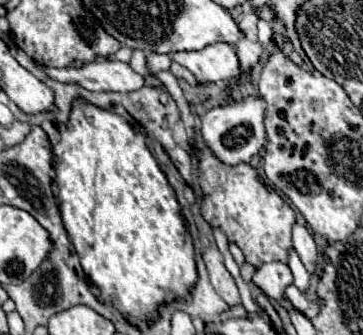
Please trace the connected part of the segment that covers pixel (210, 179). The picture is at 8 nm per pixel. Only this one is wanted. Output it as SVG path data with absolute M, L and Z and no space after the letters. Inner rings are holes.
M196 141L192 145L190 155L198 161L198 167L200 167L198 181L200 181L202 193L204 193L200 211L202 211L202 217L210 223L210 227L220 229L228 237L228 243L238 245L246 257L246 263L260 267L260 265L270 263L270 261L286 261L288 249L292 247L292 233L290 231L292 231L292 225L296 221L294 211L288 207L288 203L282 201L282 197L260 179L258 171L250 163L226 165L220 159L216 159L214 153L206 145L202 145L202 141Z

